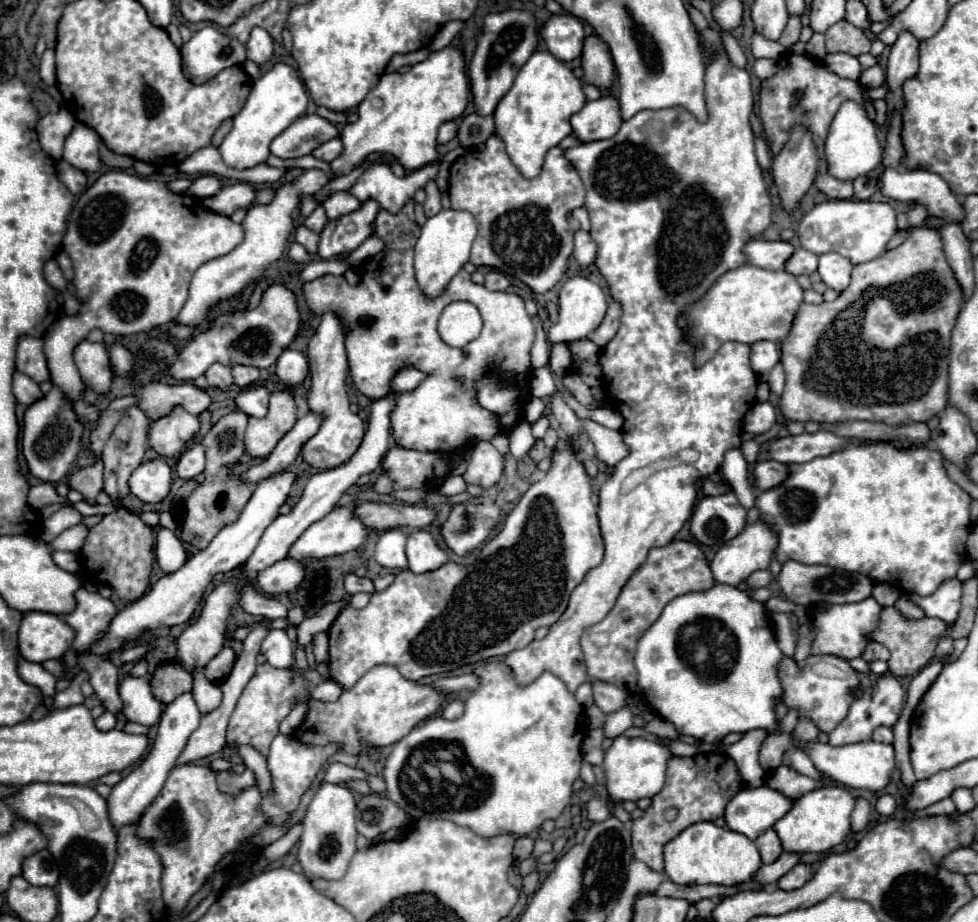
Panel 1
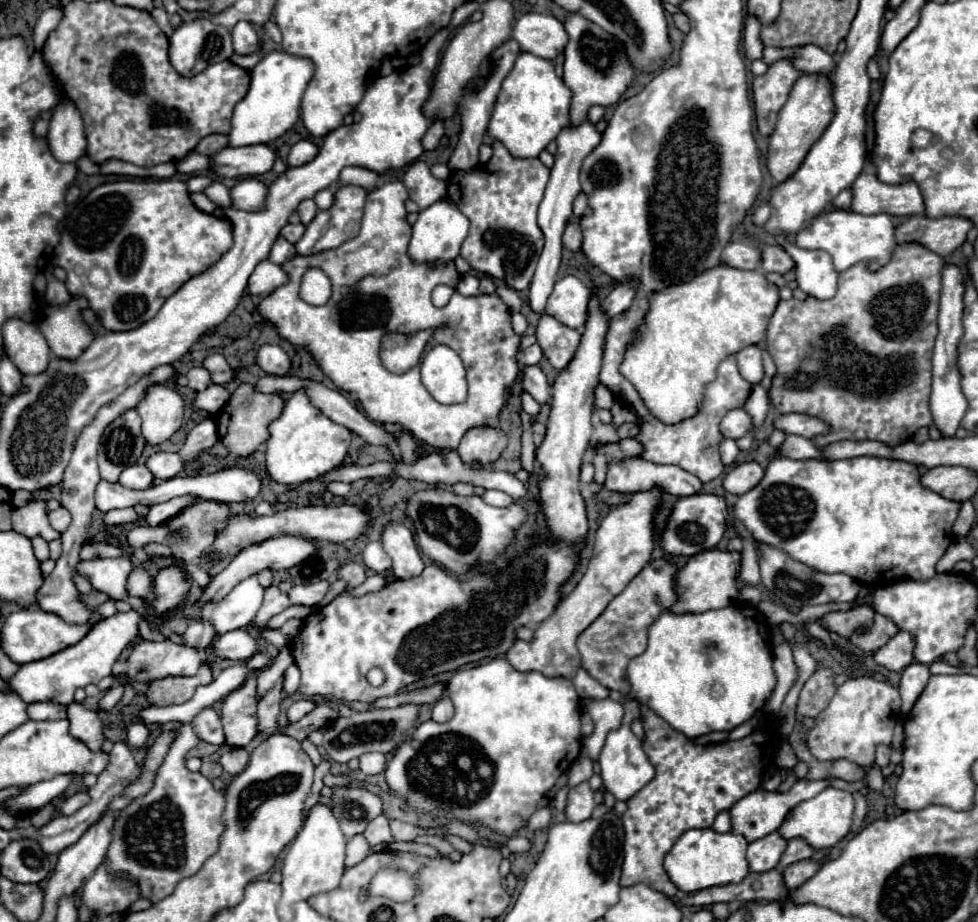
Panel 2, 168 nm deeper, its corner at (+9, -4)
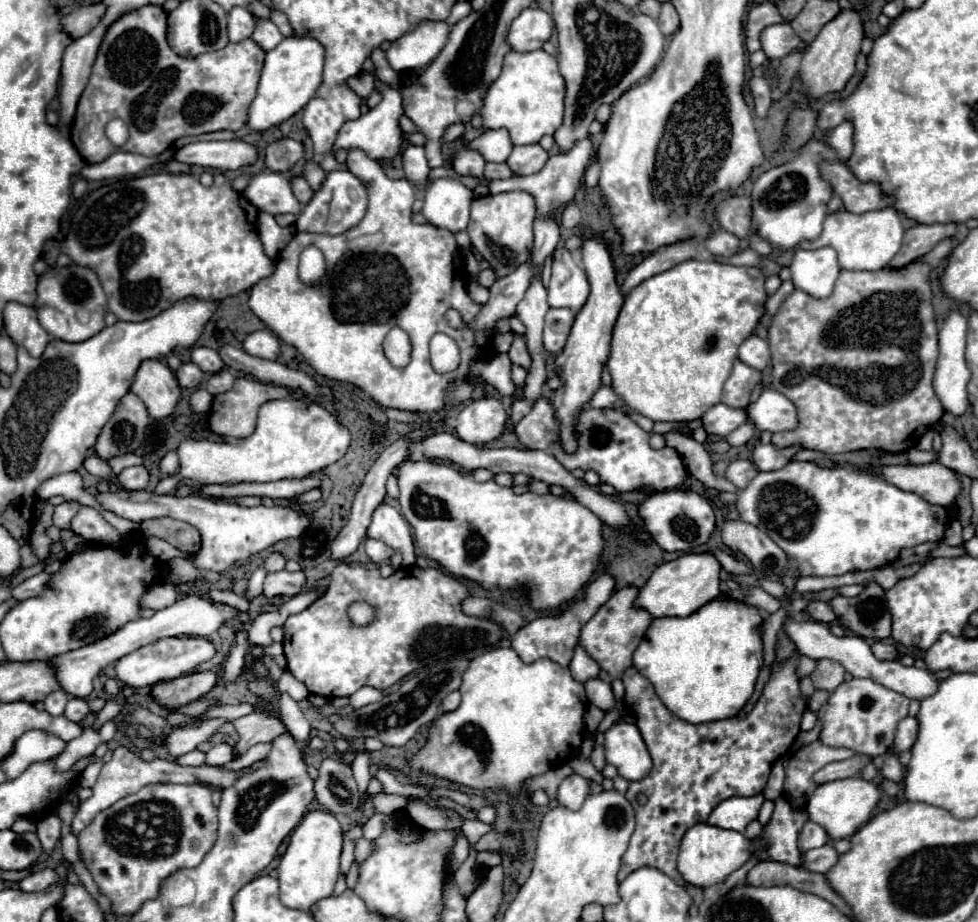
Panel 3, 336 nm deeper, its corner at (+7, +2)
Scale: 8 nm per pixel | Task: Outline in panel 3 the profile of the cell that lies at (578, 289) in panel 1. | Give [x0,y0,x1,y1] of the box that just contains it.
[547,247,589,311]

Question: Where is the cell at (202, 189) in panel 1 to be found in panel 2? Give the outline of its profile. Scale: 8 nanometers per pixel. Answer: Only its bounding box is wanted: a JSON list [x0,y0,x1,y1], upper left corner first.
[205,181,231,209]

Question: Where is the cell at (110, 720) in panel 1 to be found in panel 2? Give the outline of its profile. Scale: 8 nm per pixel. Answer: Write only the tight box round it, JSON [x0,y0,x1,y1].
[67,703,103,751]

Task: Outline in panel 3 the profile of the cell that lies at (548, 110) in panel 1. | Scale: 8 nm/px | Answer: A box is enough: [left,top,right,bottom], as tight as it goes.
[481,49,565,145]

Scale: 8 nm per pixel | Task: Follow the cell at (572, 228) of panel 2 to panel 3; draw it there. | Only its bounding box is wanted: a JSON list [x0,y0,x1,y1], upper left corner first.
[561,203,581,229]

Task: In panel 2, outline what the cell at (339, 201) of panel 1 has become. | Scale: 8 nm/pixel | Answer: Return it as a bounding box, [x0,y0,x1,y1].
[313,189,333,209]

